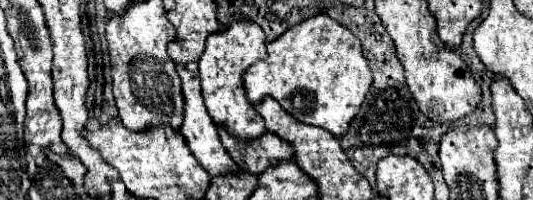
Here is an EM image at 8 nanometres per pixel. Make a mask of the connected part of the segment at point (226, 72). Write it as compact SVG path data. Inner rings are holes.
M241 19L233 21L223 31L211 33L207 37L205 51L199 59L201 89L209 115L213 117L215 125L225 125L235 137L241 139L255 139L265 133L265 123L261 115L253 109L253 105L247 101L241 81L243 71L261 57L265 57L265 33L261 33L261 27L255 21Z

